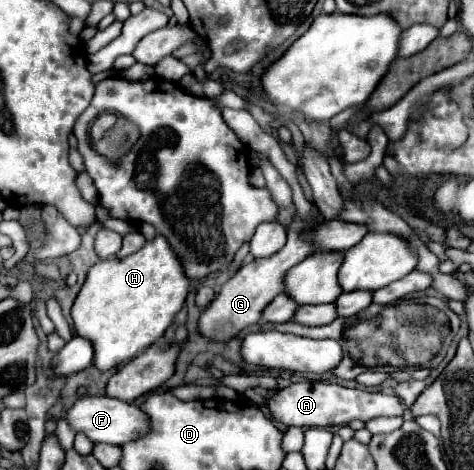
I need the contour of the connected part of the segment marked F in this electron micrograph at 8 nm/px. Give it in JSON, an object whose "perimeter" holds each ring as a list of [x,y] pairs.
{"perimeter":[[[79,396],[67,410],[63,410],[61,418],[67,420],[73,432],[83,432],[95,444],[107,442],[121,446],[123,442],[129,442],[131,438],[137,438],[143,430],[147,430],[147,418],[143,418],[143,412],[135,404],[109,396]]]}

